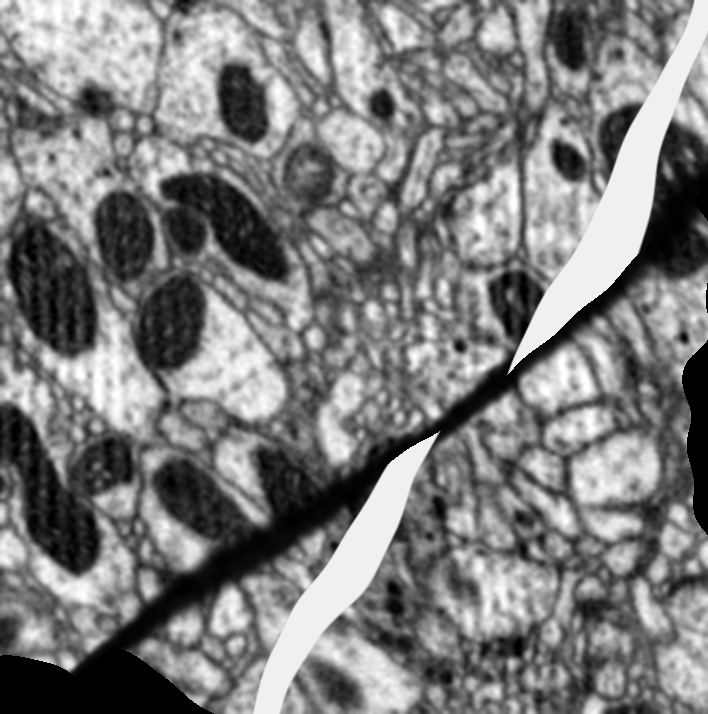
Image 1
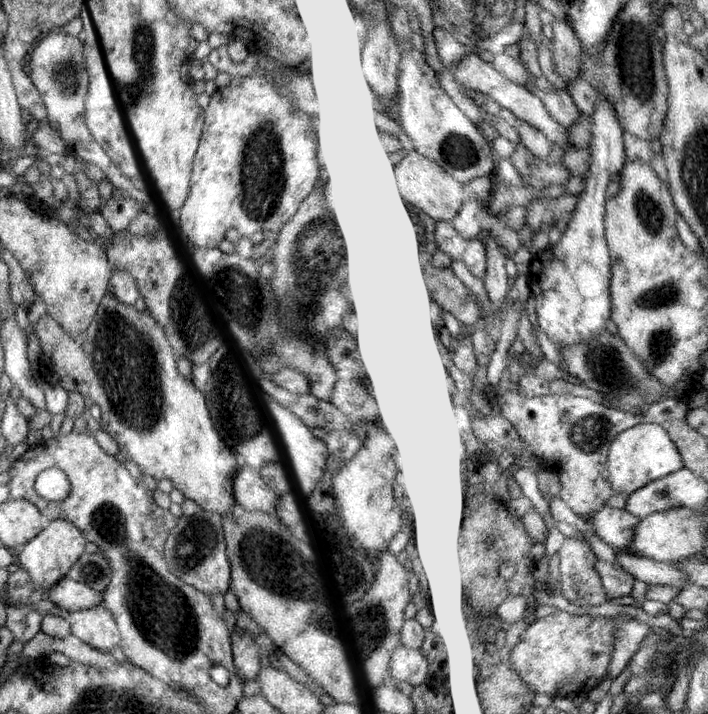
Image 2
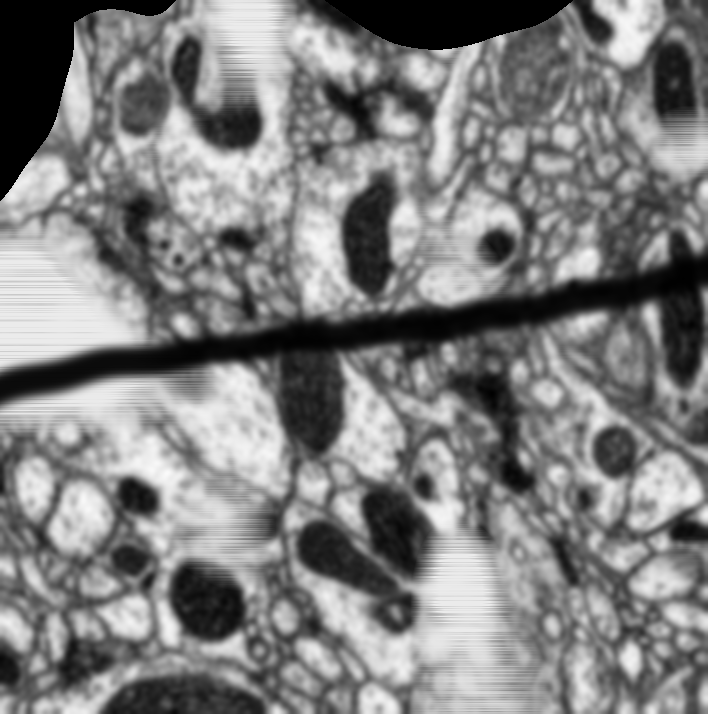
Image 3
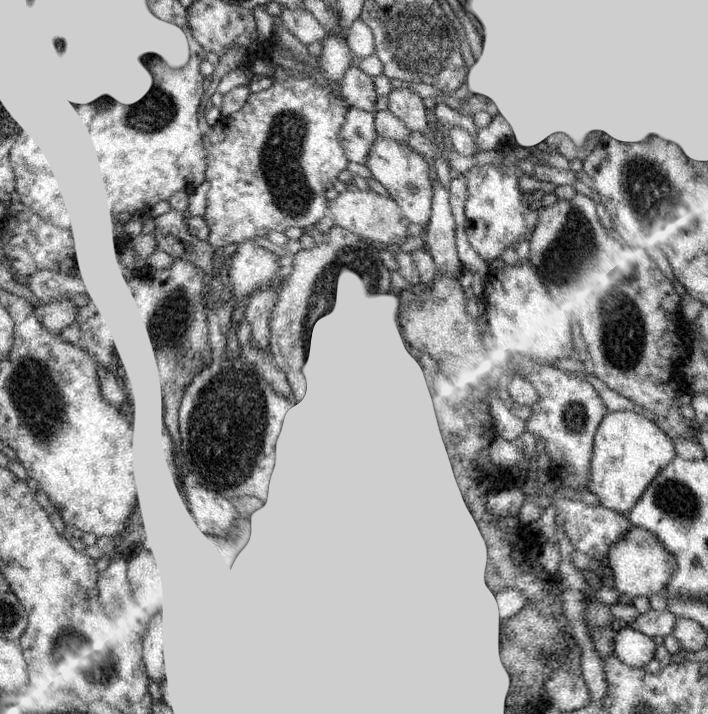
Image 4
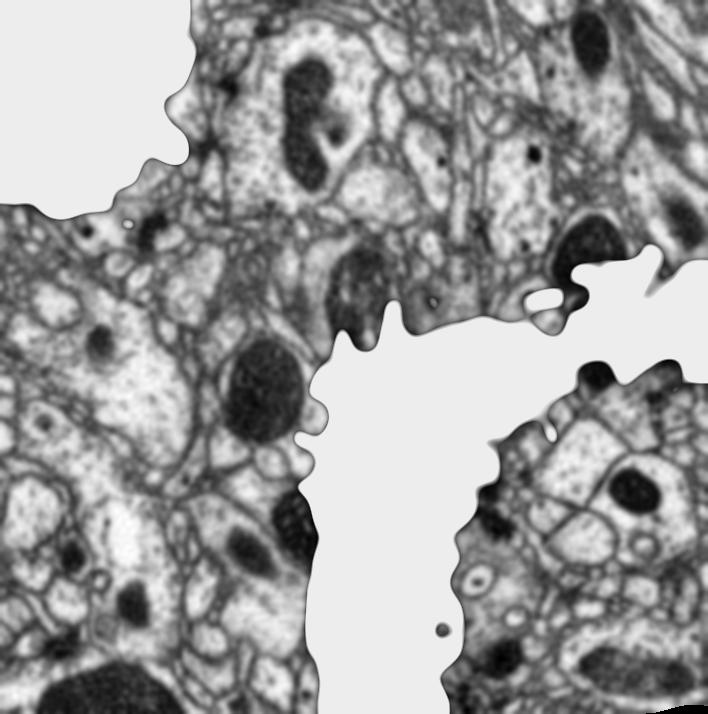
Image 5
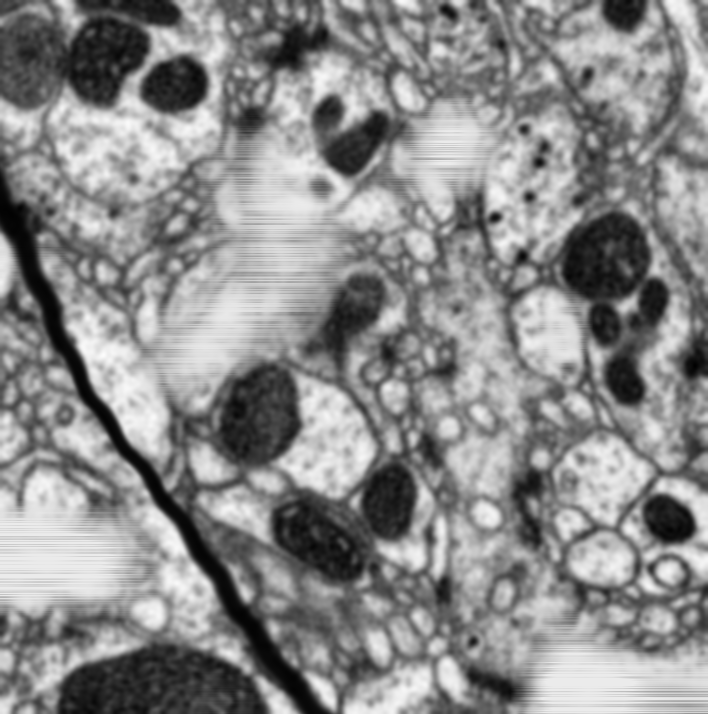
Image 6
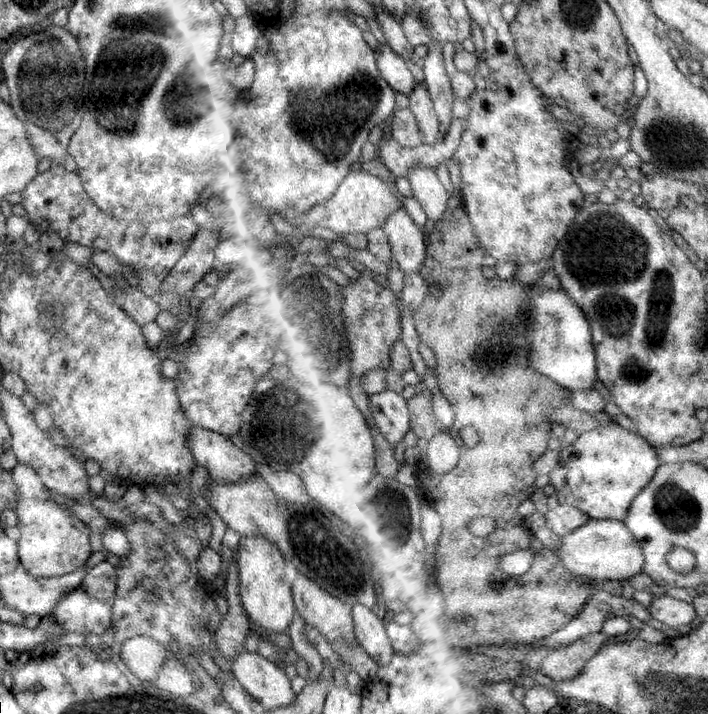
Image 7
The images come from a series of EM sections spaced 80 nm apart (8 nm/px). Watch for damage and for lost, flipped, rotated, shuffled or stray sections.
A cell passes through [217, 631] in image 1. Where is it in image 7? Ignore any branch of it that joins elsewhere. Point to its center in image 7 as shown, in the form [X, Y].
[401, 701]

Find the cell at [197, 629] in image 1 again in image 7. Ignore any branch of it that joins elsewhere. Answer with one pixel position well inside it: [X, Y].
[340, 706]

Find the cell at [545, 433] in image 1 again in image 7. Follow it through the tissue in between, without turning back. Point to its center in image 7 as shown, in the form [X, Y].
[684, 508]

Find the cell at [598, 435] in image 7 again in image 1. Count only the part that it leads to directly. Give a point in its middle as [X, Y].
[550, 371]

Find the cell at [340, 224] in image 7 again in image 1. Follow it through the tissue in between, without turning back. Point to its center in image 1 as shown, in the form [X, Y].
[357, 144]

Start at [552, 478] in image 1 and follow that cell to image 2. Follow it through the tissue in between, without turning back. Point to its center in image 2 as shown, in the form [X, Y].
[616, 526]

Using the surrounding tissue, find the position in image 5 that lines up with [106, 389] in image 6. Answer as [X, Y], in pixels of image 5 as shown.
[119, 379]

